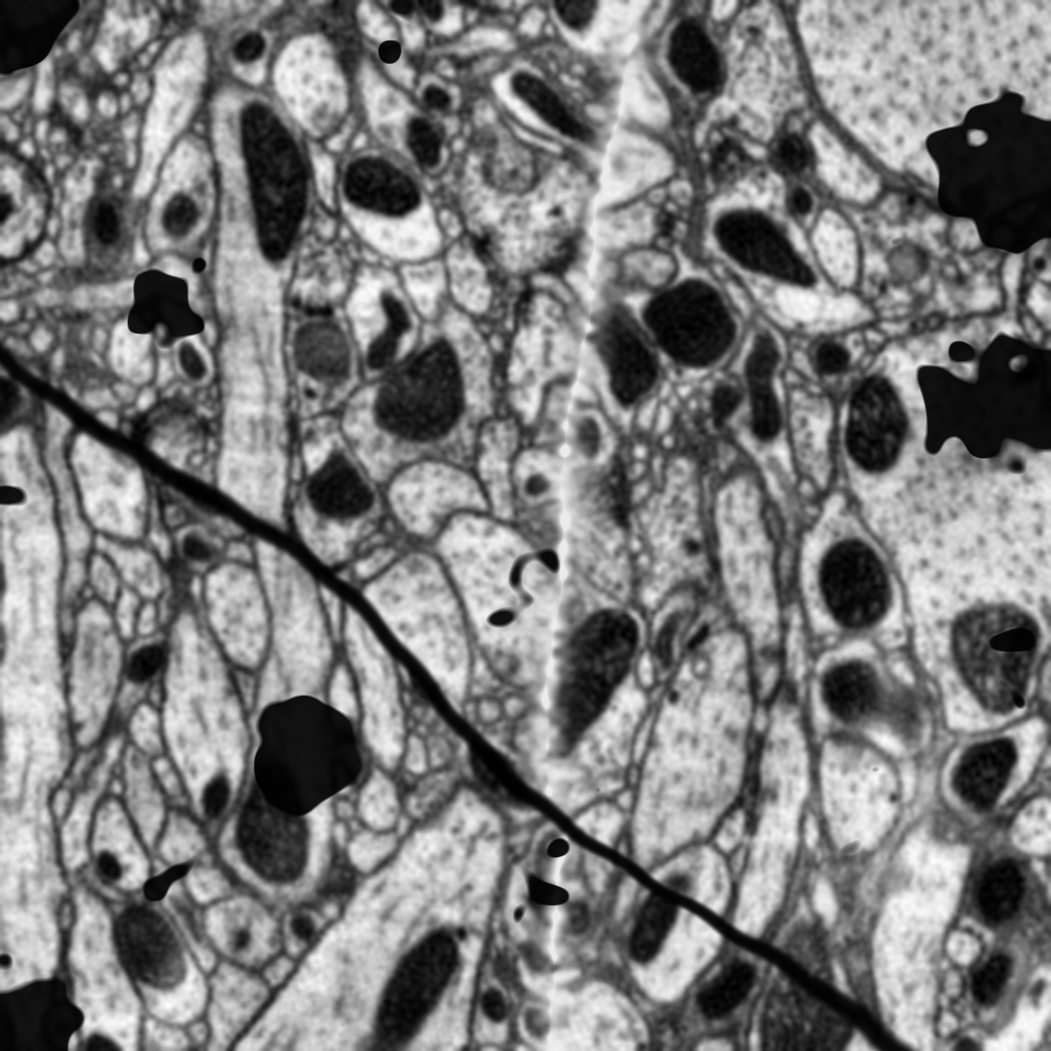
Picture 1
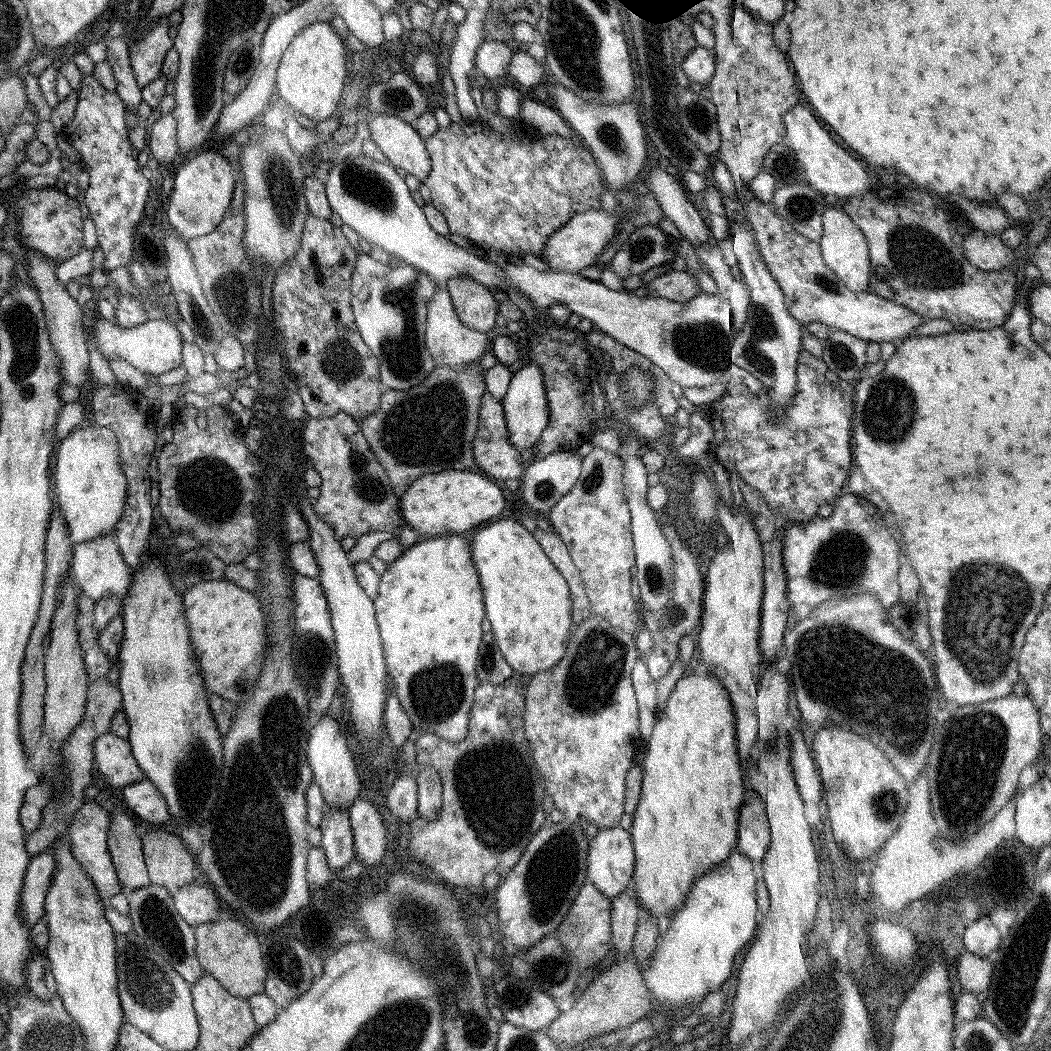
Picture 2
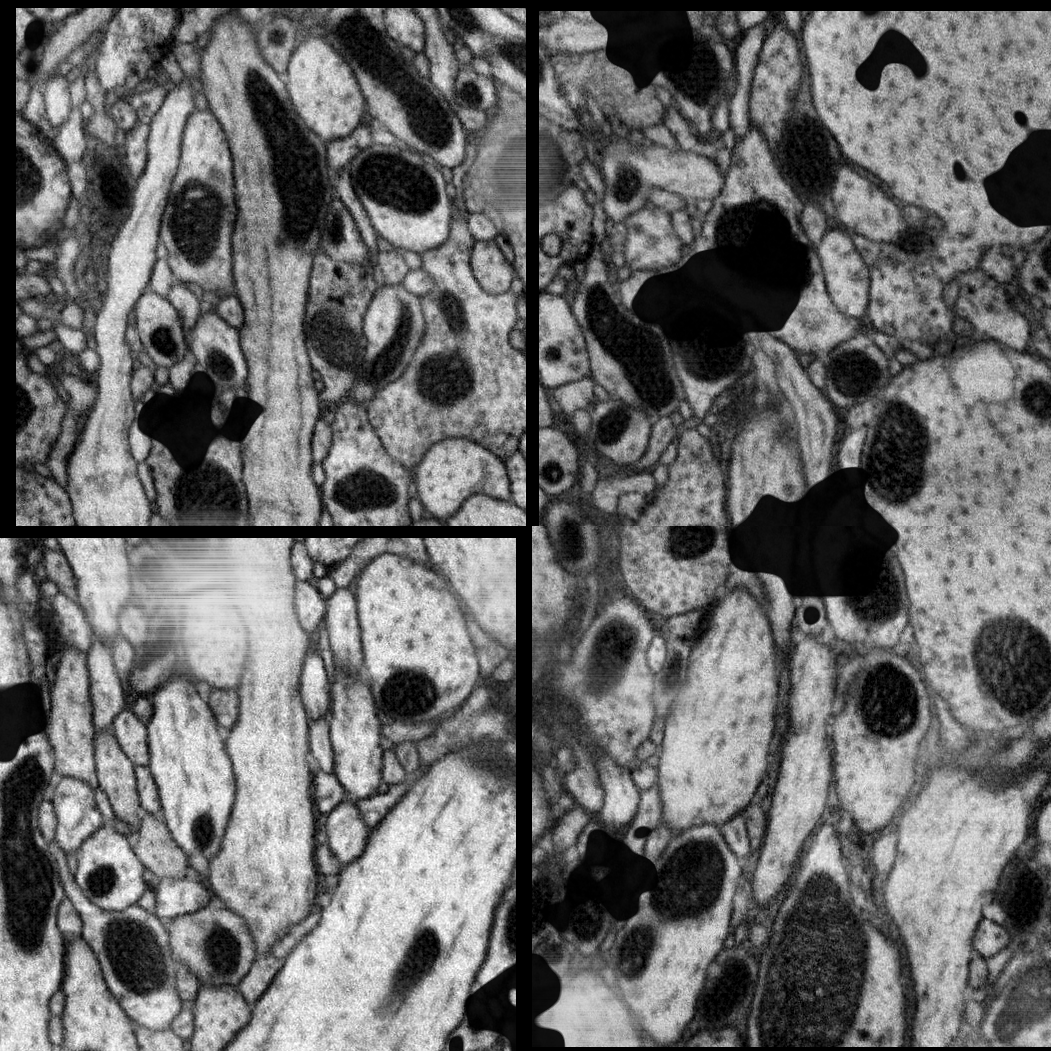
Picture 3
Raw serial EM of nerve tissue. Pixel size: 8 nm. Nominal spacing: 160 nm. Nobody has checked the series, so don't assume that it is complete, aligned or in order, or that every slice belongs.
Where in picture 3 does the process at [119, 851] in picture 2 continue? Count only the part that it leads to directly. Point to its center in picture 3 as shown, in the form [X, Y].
[117, 774]

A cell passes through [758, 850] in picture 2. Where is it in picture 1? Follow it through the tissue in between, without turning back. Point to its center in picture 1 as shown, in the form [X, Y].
[736, 831]

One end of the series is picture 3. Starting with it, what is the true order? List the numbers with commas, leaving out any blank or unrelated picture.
3, 1, 2

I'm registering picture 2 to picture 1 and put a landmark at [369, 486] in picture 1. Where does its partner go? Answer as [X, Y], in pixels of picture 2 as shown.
[390, 490]

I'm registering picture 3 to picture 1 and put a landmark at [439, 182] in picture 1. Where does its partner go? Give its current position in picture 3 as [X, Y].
[459, 175]

